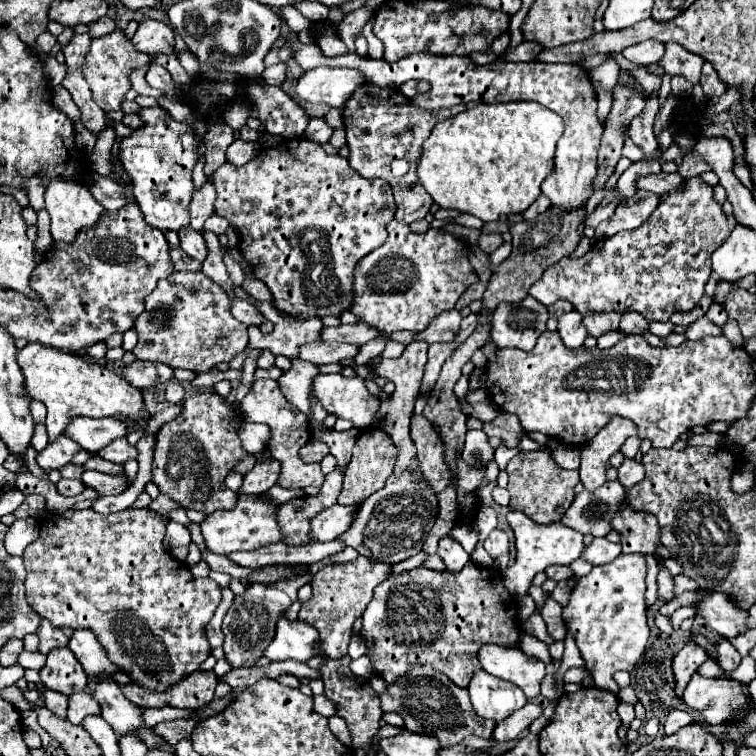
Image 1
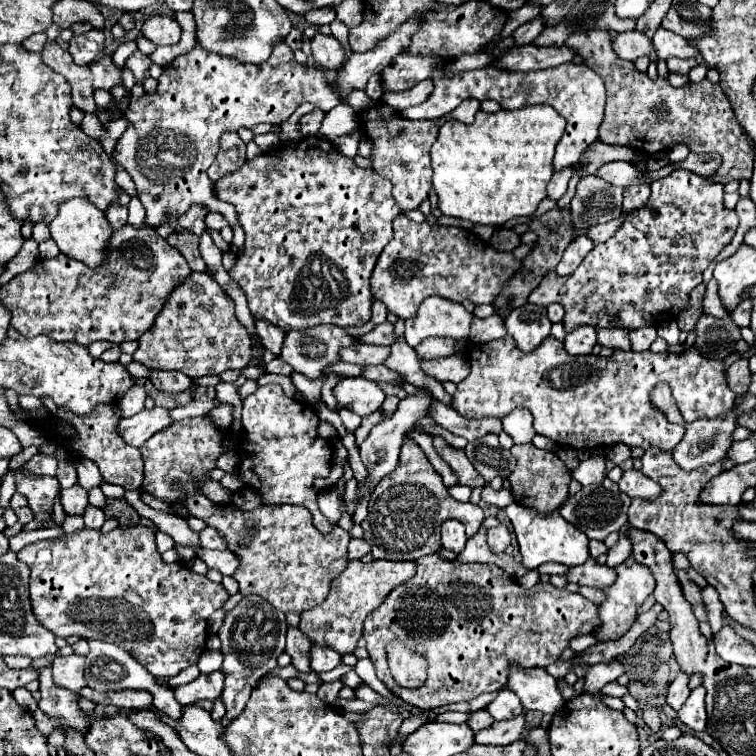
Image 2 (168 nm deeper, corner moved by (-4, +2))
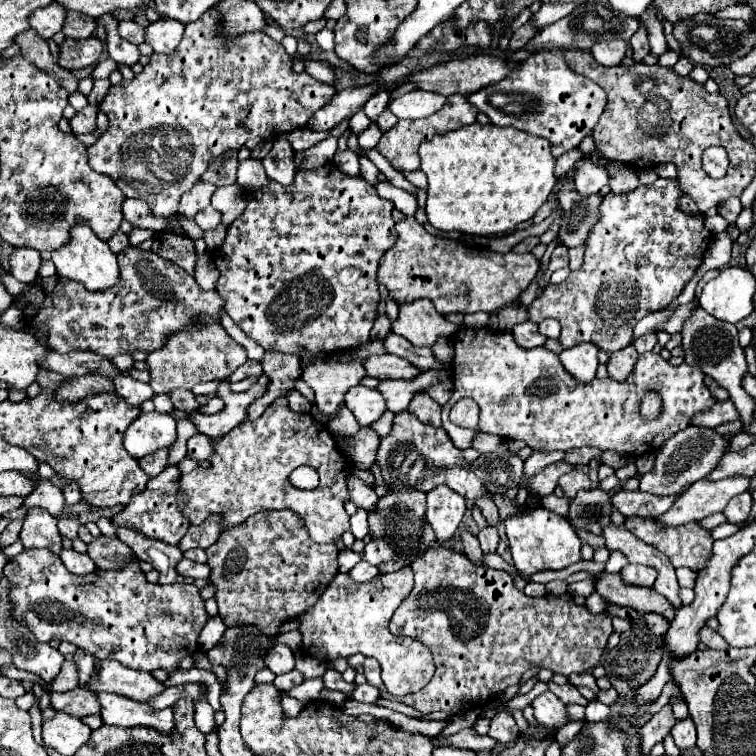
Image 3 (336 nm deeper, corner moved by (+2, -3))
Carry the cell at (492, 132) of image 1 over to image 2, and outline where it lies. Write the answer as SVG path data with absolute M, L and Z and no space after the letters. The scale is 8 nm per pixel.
M530 105L514 111L500 109L498 113L478 111L474 123L464 125L460 121L446 121L438 139L432 145L432 169L434 191L438 195L438 207L444 215L468 219L482 225L502 225L512 217L532 215L538 203L546 197L546 185L552 177L552 157L566 121L550 105Z

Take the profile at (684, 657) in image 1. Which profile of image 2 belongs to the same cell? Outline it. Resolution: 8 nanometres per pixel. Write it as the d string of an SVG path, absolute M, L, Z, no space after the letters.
M680 671L678 677L676 677L676 679L670 683L670 687L668 687L668 697L666 697L666 701L668 701L668 705L672 705L672 709L676 709L676 711L684 705L684 701L686 701L688 695L690 695L690 687L688 687L690 677L692 677L692 675L686 675L684 671Z

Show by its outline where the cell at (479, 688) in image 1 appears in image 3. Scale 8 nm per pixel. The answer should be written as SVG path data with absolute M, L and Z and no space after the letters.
M500 712L492 718L488 736L494 738L498 744L512 744L520 736L518 732L520 732L520 728L514 722L514 718L508 712Z

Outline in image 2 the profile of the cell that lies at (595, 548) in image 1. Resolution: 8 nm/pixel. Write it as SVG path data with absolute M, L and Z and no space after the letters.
M629 522L625 523L618 532L618 542L612 549L608 549L608 561L606 561L608 567L616 567L616 565L620 565L622 561L626 561L626 557L630 557L630 541L628 541L628 537L626 537L626 531L628 531L630 527Z

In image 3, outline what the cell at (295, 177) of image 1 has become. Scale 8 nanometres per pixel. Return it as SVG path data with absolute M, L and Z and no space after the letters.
M334 164L320 166L316 170L298 170L294 184L282 186L274 180L270 180L270 186L248 194L246 210L242 216L238 216L230 228L224 244L218 248L214 254L214 266L220 272L220 278L216 282L218 294L226 300L226 314L244 330L246 336L256 340L264 350L270 352L282 352L282 354L298 354L300 348L308 348L312 354L324 354L324 352L334 352L334 350L356 350L360 344L370 340L370 330L372 324L378 316L378 302L380 302L380 292L378 292L378 282L376 282L376 272L378 272L378 262L380 256L392 248L396 242L396 230L394 230L394 220L390 216L392 212L392 202L384 200L376 194L376 188L370 186L362 176L346 176L340 172Z

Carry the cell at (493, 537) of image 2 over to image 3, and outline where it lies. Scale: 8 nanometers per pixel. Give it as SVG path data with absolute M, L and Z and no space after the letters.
M484 528L484 530L478 534L478 540L480 540L480 546L482 546L484 552L496 552L498 542L500 542L496 528Z

